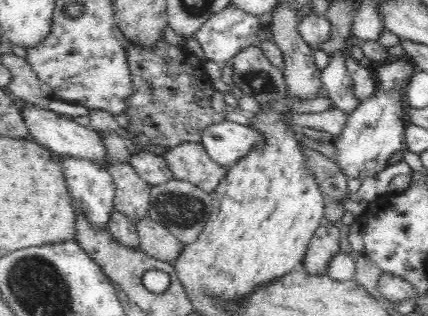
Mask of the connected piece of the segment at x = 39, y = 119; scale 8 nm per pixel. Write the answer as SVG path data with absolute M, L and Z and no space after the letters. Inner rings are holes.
M24 103L24 107L20 107L20 113L22 113L22 121L24 121L28 133L34 137L34 141L38 145L42 145L44 149L52 151L56 157L76 157L76 159L90 159L90 161L104 163L106 145L98 137L96 129L82 127L82 125L74 123L70 117L62 117L62 115L50 111L48 107L40 107L40 105Z

